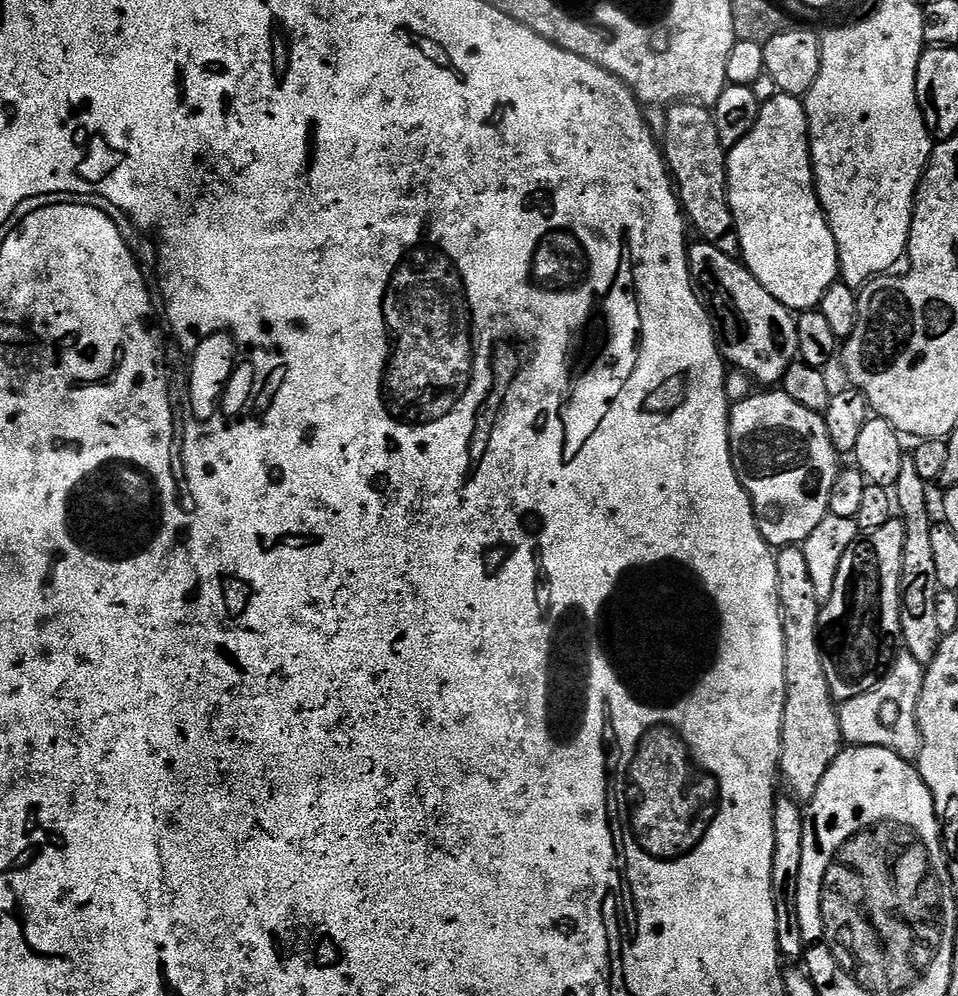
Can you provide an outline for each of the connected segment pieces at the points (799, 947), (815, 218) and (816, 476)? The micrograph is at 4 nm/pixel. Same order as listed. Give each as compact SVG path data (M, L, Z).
M788 794L777 795L774 806L774 858L770 866L770 886L774 898L776 933L781 957L799 961L804 954L802 922L798 918L798 874L802 874L802 838L806 812L801 801Z
M778 94L774 98L763 101L758 114L758 122L754 122L754 130L750 130L750 134L746 134L746 138L742 138L742 142L738 142L730 149L727 158L728 201L736 223L736 233L740 239L740 256L743 263L754 274L754 278L758 278L758 282L762 282L762 286L766 286L766 290L770 290L770 294L774 294L774 298L778 298L778 302L782 302L793 313L801 314L819 309L830 286L837 283L840 274L840 259L838 258L838 246L834 242L834 234L830 230L828 220L824 216L824 207L820 205L820 199L816 193L816 179L812 176L812 149L808 146L808 119L803 99L798 96Z
M760 390L757 396L748 396L745 400L740 400L737 404L735 401L731 405L728 414L728 429L730 430L730 442L732 443L734 470L738 474L738 482L742 482L742 486L750 498L752 509L756 515L756 525L762 534L762 538L768 543L769 548L773 550L803 545L804 540L810 538L810 534L814 534L818 522L822 522L828 517L830 490L834 490L834 482L838 478L840 471L842 471L842 463L840 464L840 460L842 460L841 453L836 452L830 442L830 430L826 430L826 422L823 415L814 410L806 410L806 406L794 402L794 398L790 398L782 390Z

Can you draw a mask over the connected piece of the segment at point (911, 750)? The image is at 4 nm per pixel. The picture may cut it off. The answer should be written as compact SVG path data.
M901 651L895 657L894 663L888 669L887 676L871 688L866 694L858 698L850 698L839 705L840 729L845 741L849 745L862 748L885 748L894 754L898 754L903 760L915 761L920 754L920 727L916 711L918 710L918 698L922 694L922 682L924 681L925 665L920 664L909 652Z

